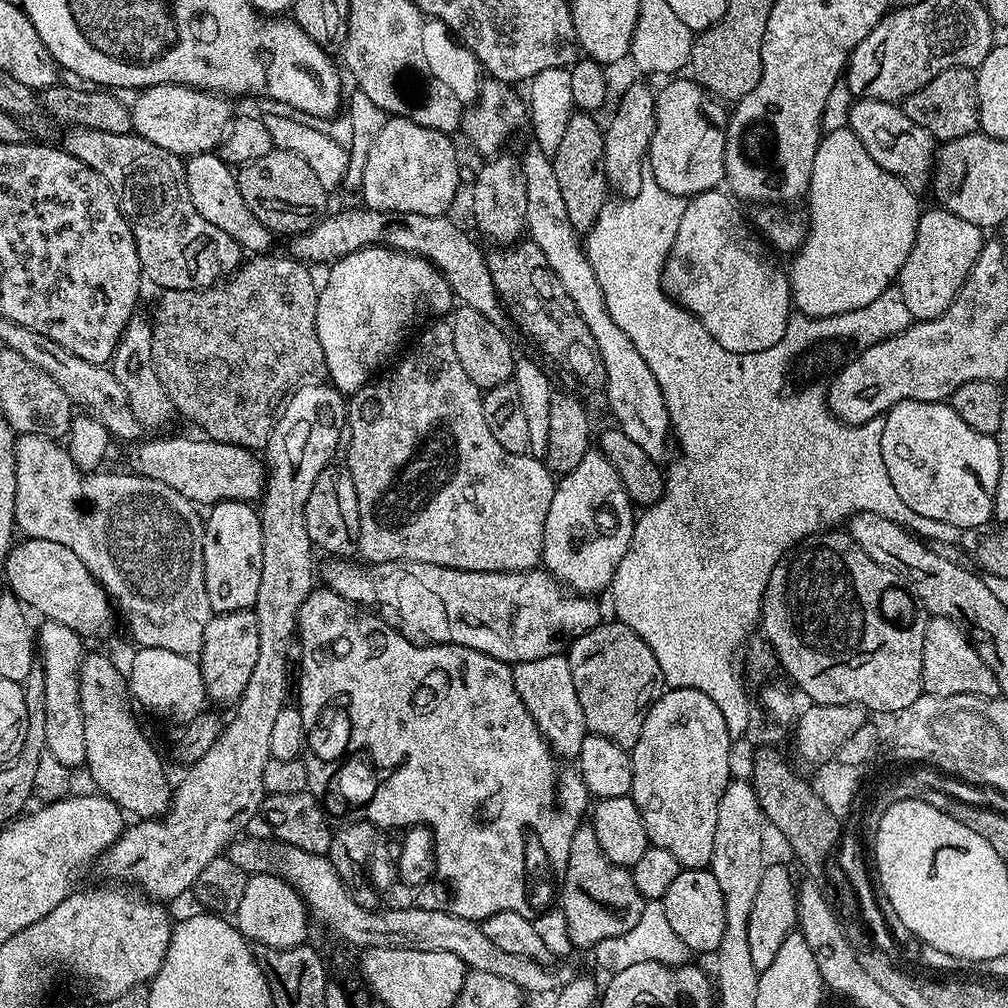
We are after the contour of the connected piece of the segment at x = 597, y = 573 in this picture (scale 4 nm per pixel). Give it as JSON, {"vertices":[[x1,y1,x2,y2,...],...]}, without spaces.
{"vertices":[[589,450,574,470,559,477,550,514,546,514,543,567,577,594,596,594,609,587,612,576,630,546,634,523,633,501,622,486,618,470,599,450]]}

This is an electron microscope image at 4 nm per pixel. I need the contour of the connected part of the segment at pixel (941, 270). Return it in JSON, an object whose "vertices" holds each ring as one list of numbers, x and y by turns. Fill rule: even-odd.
{"vertices":[[933,206,929,212,928,209,921,211,918,230,914,234,914,246,910,250,910,258,906,258,898,277,902,298,906,298,906,306,910,309,913,321,938,318,952,305,958,290,966,282,974,262,980,257,985,239,985,229,974,226,974,222,966,222,966,218,958,218,958,214,950,214,945,208]]}

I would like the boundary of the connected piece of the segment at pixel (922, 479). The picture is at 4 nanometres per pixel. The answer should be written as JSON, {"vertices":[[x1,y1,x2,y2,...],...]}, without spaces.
{"vertices":[[903,400,895,404,884,416,882,462,886,462,886,474,890,474,898,498,922,518,934,518,934,522,946,522,961,530,980,528,993,519,994,490,998,490,998,442,995,435,966,426,951,403]]}

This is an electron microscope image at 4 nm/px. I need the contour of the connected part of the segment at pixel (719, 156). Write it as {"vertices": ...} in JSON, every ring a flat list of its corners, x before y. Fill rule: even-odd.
{"vertices":[[672,78,667,81,664,89,656,92,656,125,654,138,648,144,646,157,647,167,652,169,654,178,662,190,675,196,691,198,719,189,724,179,724,127,726,112,713,97,705,92,701,84,691,78]]}

